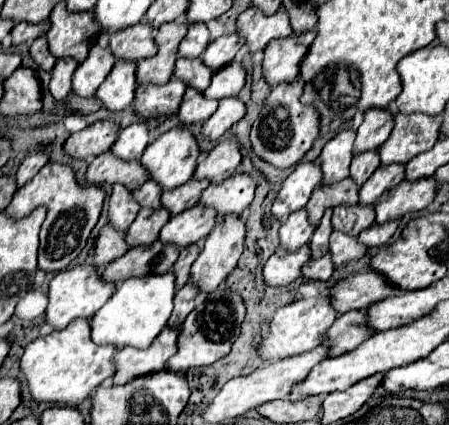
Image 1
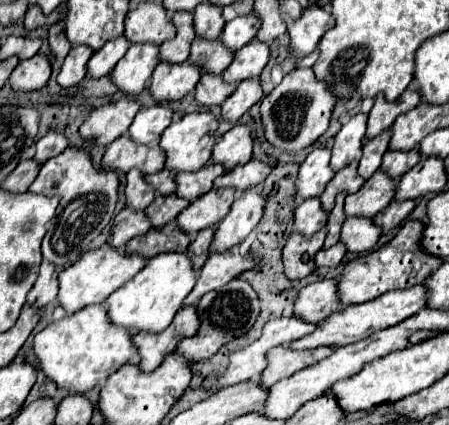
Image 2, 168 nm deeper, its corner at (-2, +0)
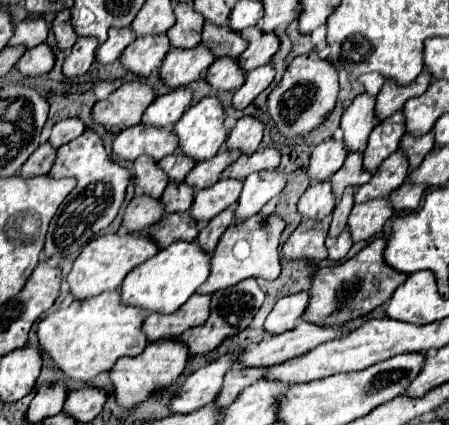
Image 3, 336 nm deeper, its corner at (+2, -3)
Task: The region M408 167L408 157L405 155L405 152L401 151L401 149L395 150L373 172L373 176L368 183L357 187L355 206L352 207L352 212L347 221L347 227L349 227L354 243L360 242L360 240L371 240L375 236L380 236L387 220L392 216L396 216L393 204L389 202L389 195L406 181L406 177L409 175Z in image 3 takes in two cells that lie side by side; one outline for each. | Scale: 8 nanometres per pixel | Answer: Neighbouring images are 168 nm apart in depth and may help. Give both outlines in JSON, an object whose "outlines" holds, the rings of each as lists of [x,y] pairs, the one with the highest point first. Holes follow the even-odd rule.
{"outlines":[[[[401,149],[388,156],[373,172],[368,183],[357,187],[355,203],[368,202],[376,198],[389,197],[390,193],[402,186],[408,177],[408,157]]],[[[389,197],[355,203],[347,221],[352,240],[356,243],[380,236],[384,224],[392,216],[396,216],[396,213],[393,204],[389,202]]]]}

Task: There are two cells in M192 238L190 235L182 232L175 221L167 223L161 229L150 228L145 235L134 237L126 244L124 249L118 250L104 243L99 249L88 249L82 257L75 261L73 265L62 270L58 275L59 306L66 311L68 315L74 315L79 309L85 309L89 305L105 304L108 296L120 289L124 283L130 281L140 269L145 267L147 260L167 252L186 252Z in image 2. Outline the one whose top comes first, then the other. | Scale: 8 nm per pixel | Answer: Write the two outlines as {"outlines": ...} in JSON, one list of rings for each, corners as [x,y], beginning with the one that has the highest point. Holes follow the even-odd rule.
{"outlines":[[[[172,221],[161,229],[150,228],[145,235],[134,237],[124,250],[127,255],[139,255],[150,260],[161,253],[186,252],[191,240],[191,236],[182,232],[175,221]]],[[[104,243],[99,249],[88,249],[82,257],[75,261],[73,265],[62,270],[58,275],[59,306],[66,311],[68,315],[74,315],[79,309],[85,309],[89,305],[105,304],[108,296],[120,289],[124,283],[130,281],[140,269],[145,267],[147,260],[139,255],[127,255],[124,249],[118,250]]]]}

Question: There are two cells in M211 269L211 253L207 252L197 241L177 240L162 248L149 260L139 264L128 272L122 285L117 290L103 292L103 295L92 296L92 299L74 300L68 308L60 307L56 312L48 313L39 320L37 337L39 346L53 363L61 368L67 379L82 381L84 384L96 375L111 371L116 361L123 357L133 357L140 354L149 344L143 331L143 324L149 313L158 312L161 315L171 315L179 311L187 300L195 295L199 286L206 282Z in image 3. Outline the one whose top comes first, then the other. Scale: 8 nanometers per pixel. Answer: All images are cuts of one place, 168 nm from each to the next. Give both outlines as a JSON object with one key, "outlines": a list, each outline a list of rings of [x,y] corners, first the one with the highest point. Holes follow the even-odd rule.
{"outlines":[[[[177,240],[128,272],[119,288],[122,302],[143,308],[147,314],[158,312],[171,315],[195,295],[199,286],[208,279],[210,269],[210,252],[204,250],[197,241]]],[[[119,289],[92,296],[92,299],[76,299],[68,308],[60,307],[39,320],[38,347],[61,368],[67,379],[89,384],[96,375],[111,371],[119,358],[133,357],[144,351],[149,344],[143,331],[147,315],[143,308],[122,302]]]]}

